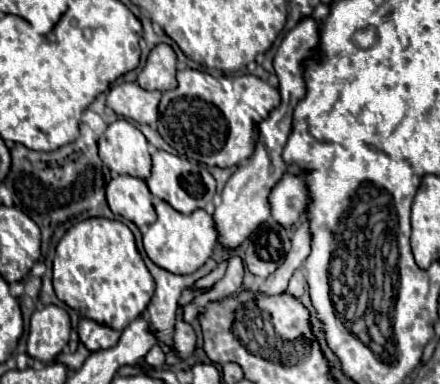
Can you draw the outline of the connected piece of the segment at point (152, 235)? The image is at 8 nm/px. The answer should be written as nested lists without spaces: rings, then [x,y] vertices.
[[[152,198],[152,202],[154,202],[158,218],[154,224],[150,224],[148,232],[142,238],[148,258],[156,266],[172,274],[194,274],[198,268],[206,264],[214,248],[218,246],[218,228],[212,214],[208,214],[202,208],[194,210],[192,214],[180,214],[178,210],[174,210],[170,204],[162,202],[160,198]]]

